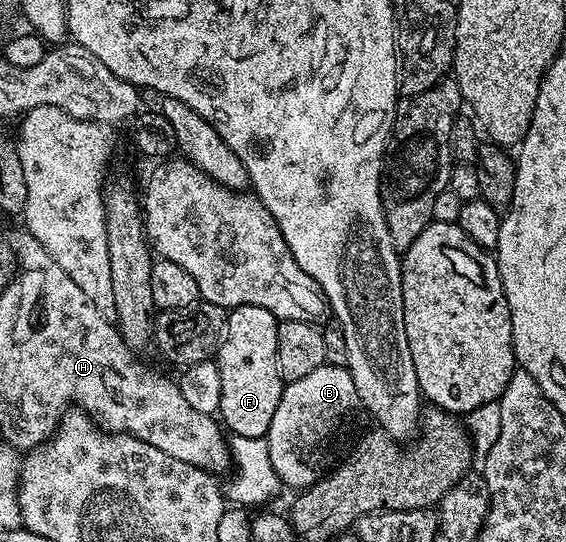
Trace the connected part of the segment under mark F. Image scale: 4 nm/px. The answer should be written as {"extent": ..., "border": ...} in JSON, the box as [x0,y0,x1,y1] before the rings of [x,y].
{"extent":[217,306,285,439],"border":[[[237,306],[228,313],[227,334],[217,355],[221,372],[218,417],[232,435],[266,439],[269,424],[273,424],[273,412],[277,412],[285,385],[277,364],[278,327],[269,308]]]}

